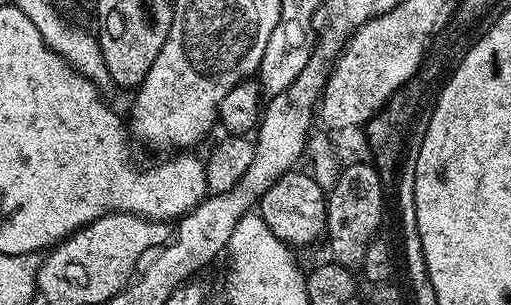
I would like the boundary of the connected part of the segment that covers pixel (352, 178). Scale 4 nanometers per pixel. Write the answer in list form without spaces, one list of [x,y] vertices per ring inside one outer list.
[[[371,162],[345,166],[336,179],[332,191],[327,192],[328,230],[326,244],[332,250],[331,258],[349,269],[356,269],[364,262],[366,249],[377,238],[380,222],[384,219],[384,196],[382,181]]]

